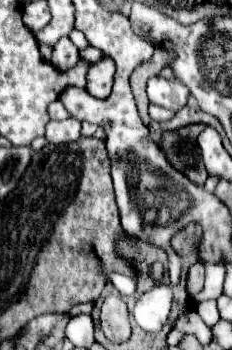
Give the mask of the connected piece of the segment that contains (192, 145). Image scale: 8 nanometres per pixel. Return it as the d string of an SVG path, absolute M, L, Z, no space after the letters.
M190 124L178 130L166 130L160 136L160 150L166 154L168 162L186 174L194 184L204 184L208 172L202 162L202 154L198 154L198 134L206 128L206 124Z

